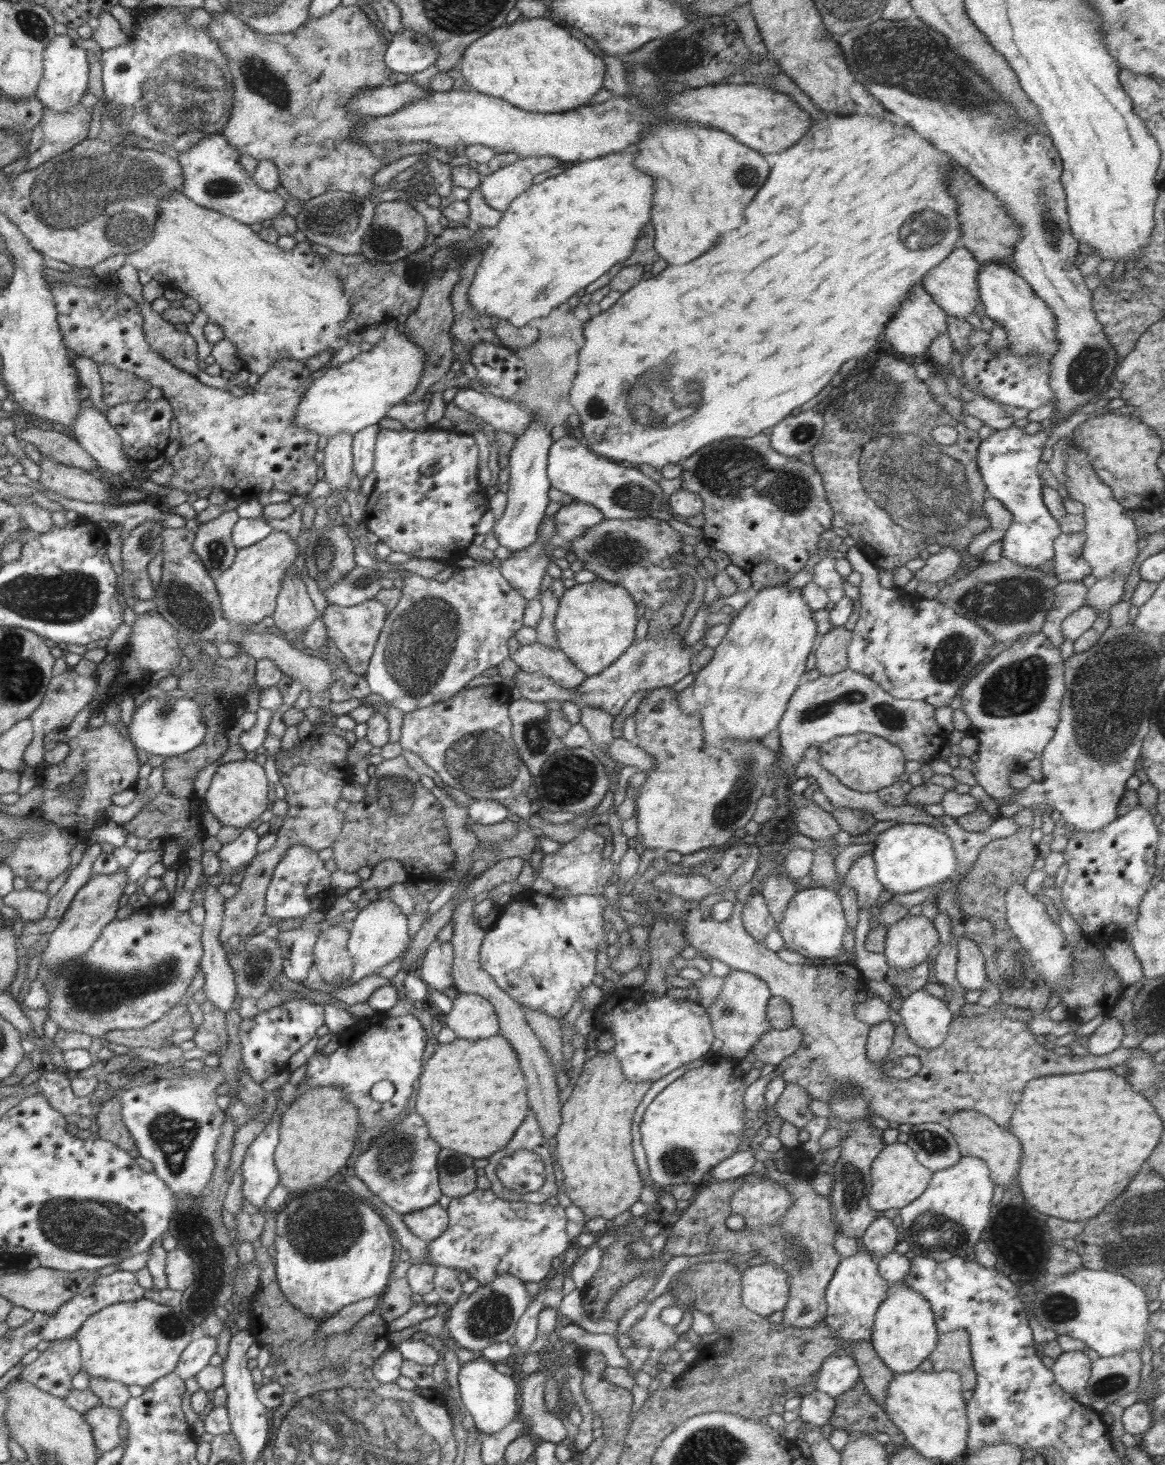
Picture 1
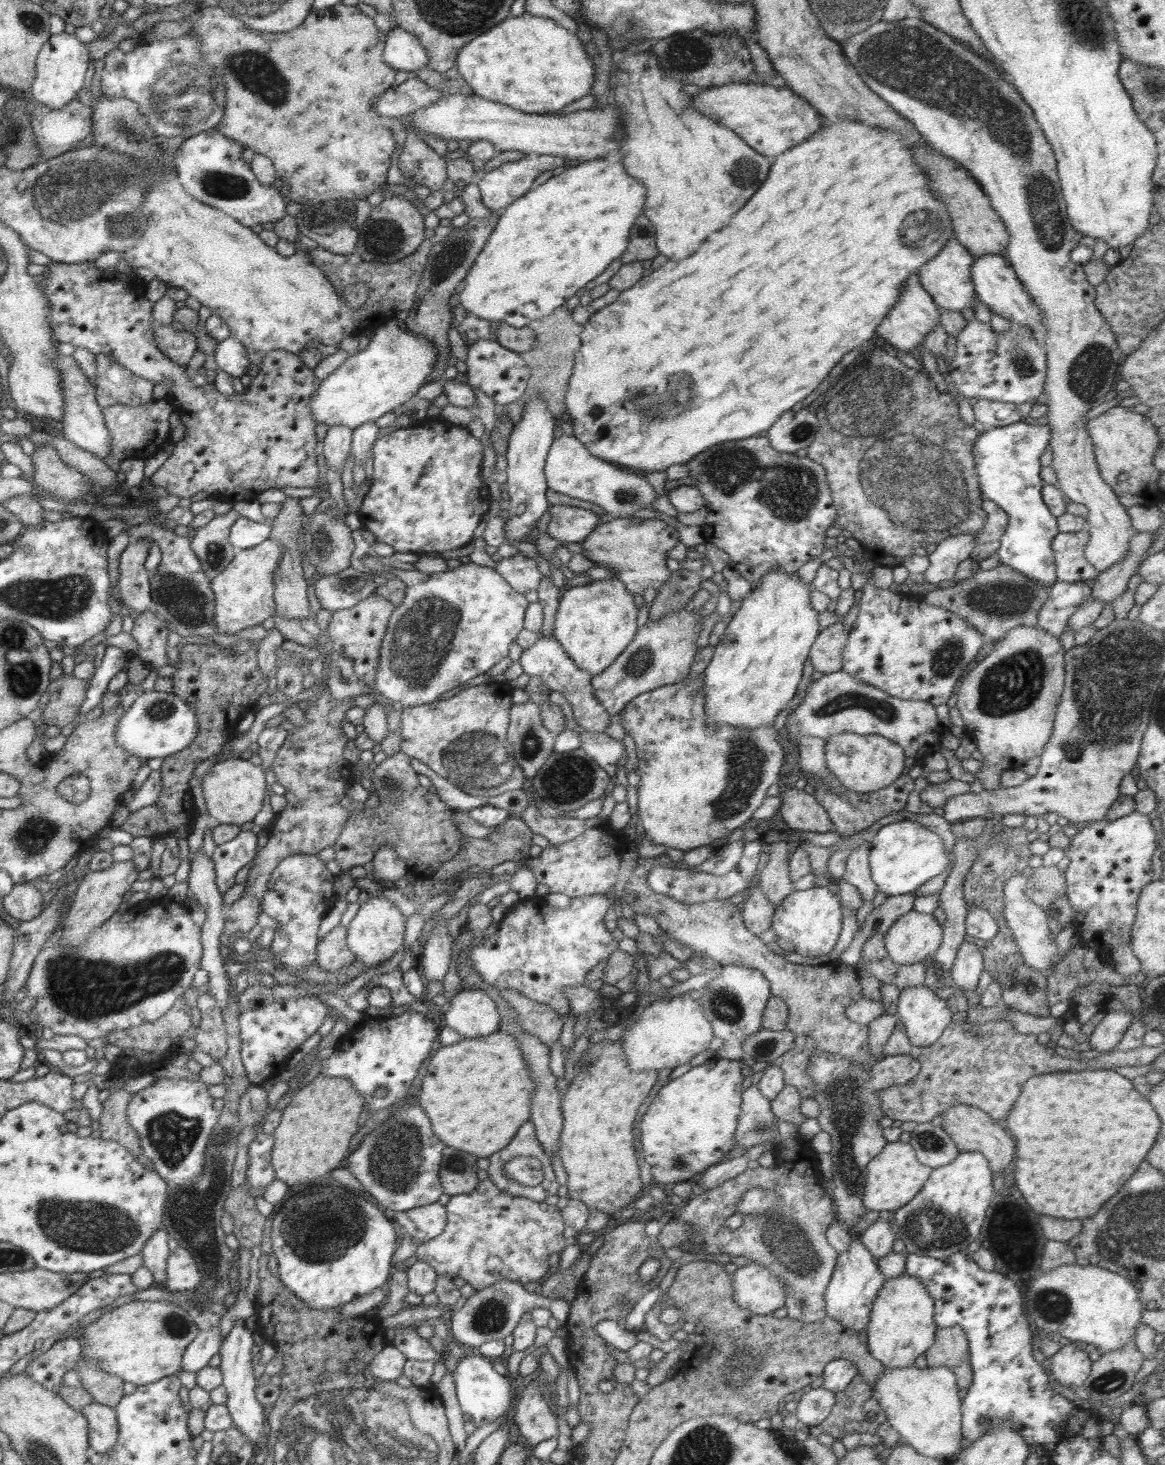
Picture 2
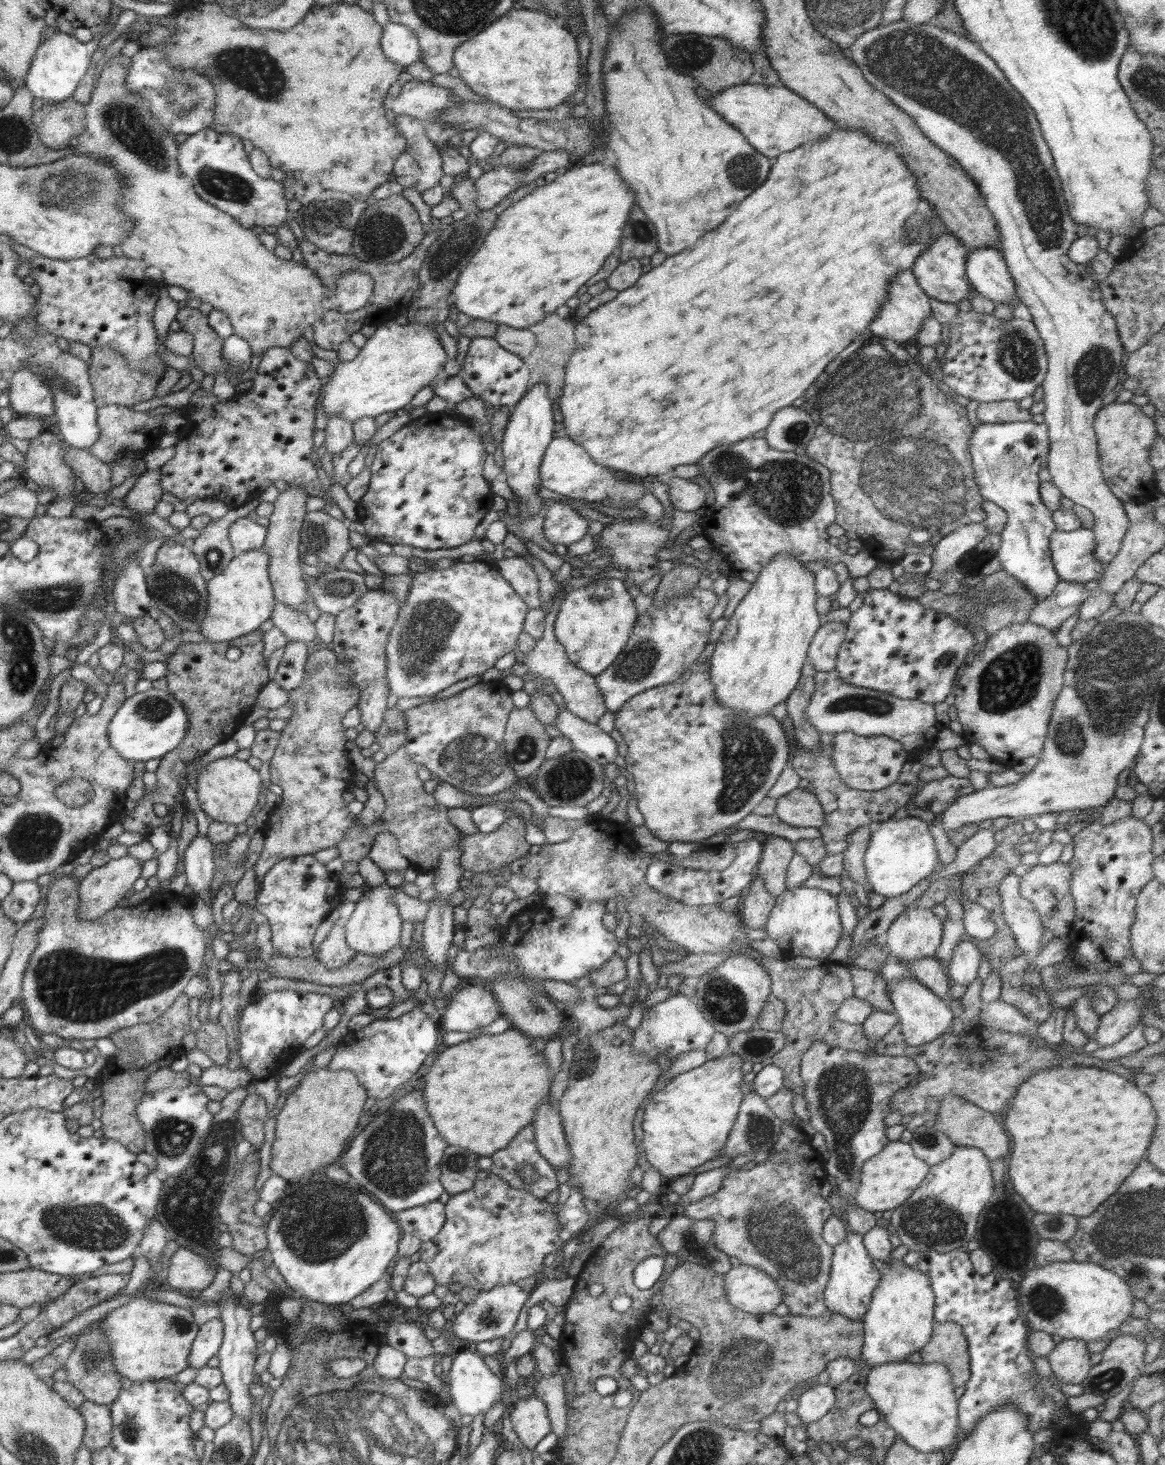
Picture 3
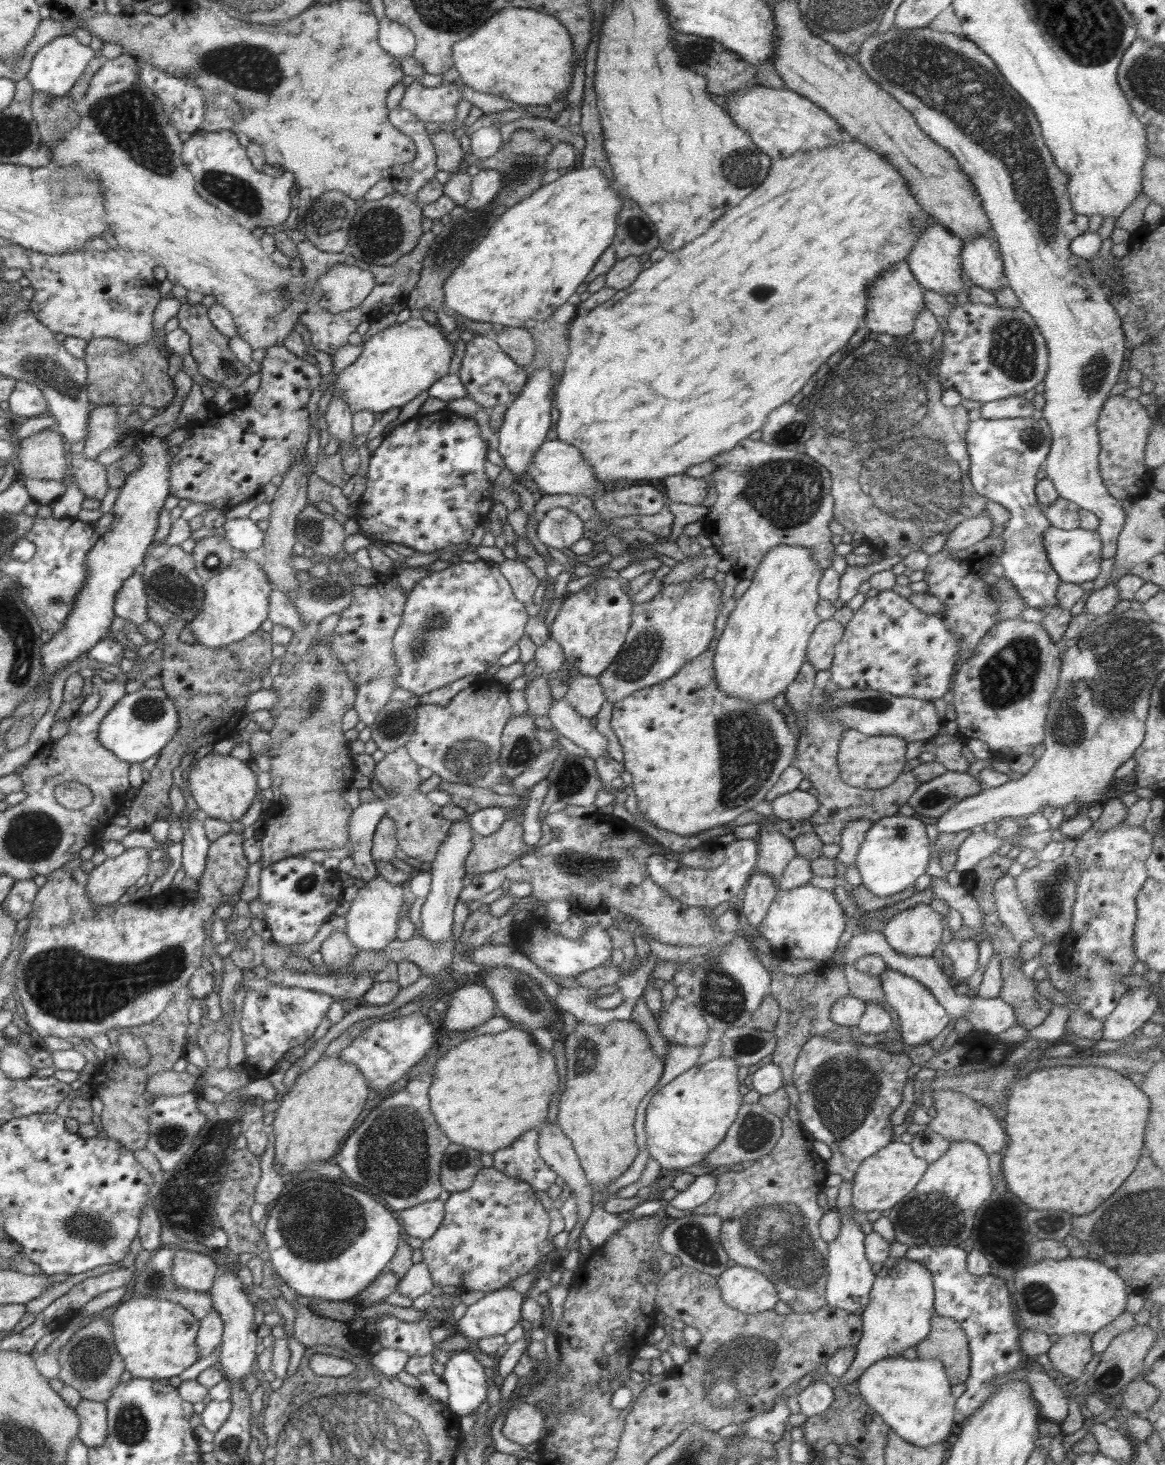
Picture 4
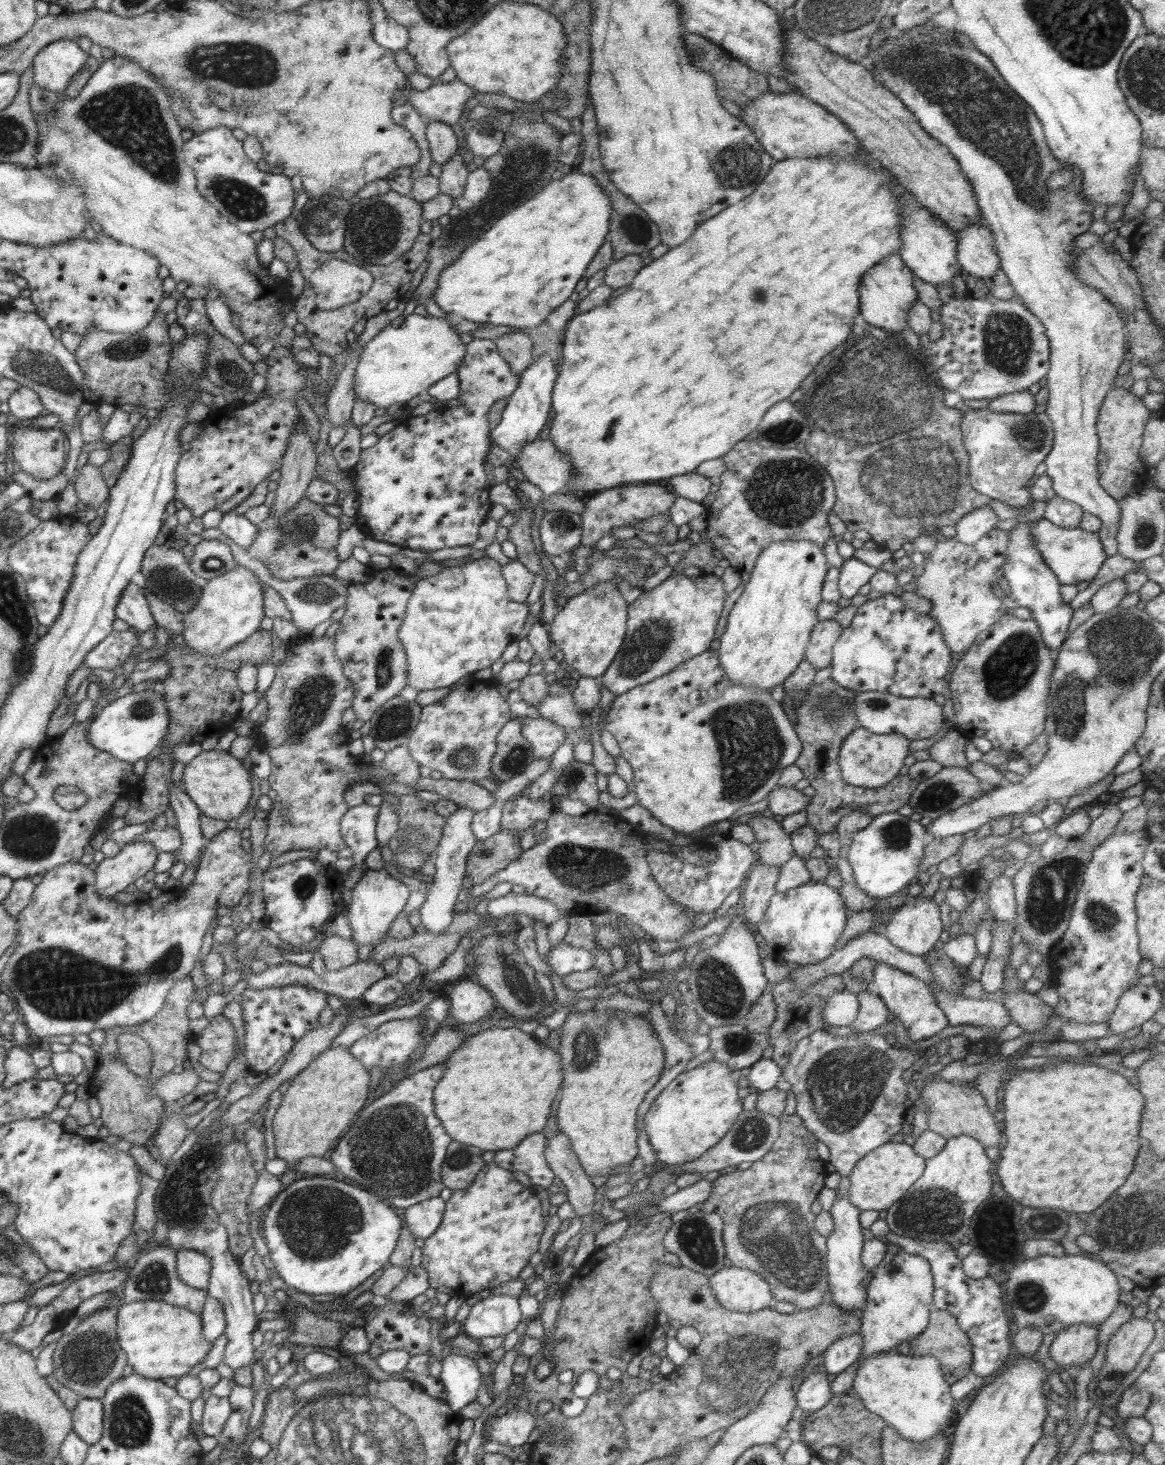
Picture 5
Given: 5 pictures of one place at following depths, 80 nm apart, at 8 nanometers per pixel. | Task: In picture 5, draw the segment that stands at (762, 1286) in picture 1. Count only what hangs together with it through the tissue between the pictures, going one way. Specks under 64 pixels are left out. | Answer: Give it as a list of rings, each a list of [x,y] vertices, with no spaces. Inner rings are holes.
[[[724,1267],[708,1277],[717,1301],[728,1310],[754,1312],[774,1306],[769,1284],[753,1270]]]

